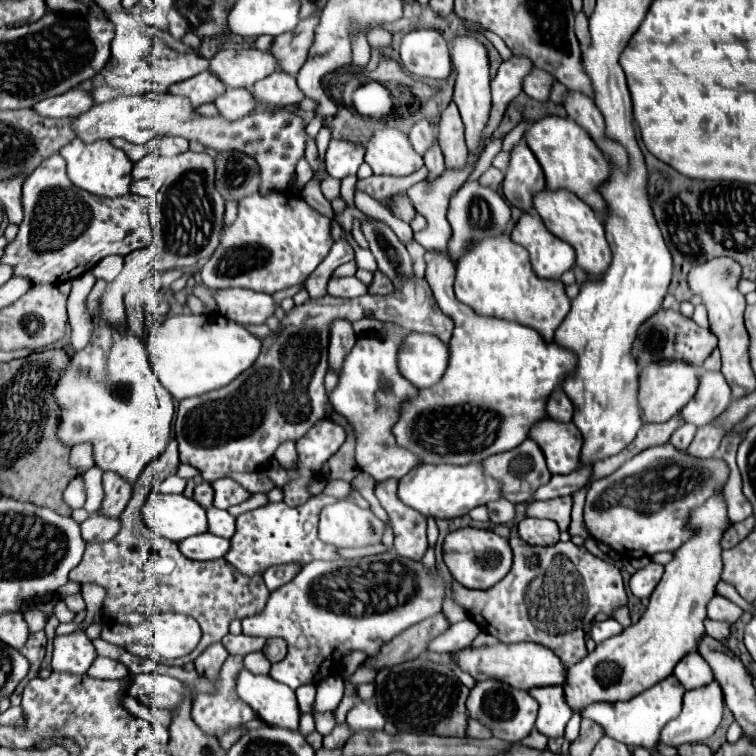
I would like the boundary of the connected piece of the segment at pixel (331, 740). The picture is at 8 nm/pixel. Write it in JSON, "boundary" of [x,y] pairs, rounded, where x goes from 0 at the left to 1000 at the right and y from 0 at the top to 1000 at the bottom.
{"boundary":[[[444,958],[444,963],[429,976],[429,989],[450,989],[463,976],[463,971],[466,966],[460,958]]]}

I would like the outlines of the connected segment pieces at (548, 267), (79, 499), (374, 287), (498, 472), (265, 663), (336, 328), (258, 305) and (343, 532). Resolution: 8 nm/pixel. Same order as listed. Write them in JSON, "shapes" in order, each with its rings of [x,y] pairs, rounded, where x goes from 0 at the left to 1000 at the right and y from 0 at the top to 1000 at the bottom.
{"shapes":[[[[693,280],[677,304],[677,317],[701,333],[701,349],[714,368],[741,368],[762,347],[762,333],[746,317],[730,312],[709,283]]],[[[98,632],[90,646],[85,648],[85,661],[87,667],[93,667],[95,672],[108,672],[111,664],[114,664],[114,646],[111,646],[111,638],[108,632]]],[[[497,357],[487,386],[489,389],[519,389],[519,386],[524,386],[524,378],[516,373],[516,368],[511,368],[503,357]]],[[[704,579],[693,582],[685,593],[680,595],[672,595],[672,598],[661,598],[656,603],[648,603],[640,608],[640,624],[653,630],[656,635],[664,638],[664,656],[669,661],[675,661],[677,667],[685,667],[685,664],[701,664],[704,661],[704,653],[712,643],[722,640],[728,635],[728,624],[722,619],[722,608],[720,608],[720,601],[714,595],[714,590],[709,590],[709,585]]],[[[331,862],[331,865],[325,865],[323,881],[333,892],[354,892],[357,889],[357,873],[347,862]]],[[[447,421],[437,429],[437,487],[442,492],[450,492],[450,484],[455,479],[455,471],[460,468],[460,463],[466,460],[471,450],[471,442],[466,437],[466,429],[455,421]]],[[[325,381],[288,384],[286,399],[291,413],[315,429],[352,429],[368,405],[357,389]]],[[[447,661],[423,677],[421,709],[444,725],[479,725],[505,714],[508,693],[492,675],[476,672],[468,664]]]]}

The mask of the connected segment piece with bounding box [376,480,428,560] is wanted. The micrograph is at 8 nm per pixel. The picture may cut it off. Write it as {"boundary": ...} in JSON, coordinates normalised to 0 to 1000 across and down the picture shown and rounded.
{"boundary":[[[524,635],[497,640],[497,659],[516,683],[521,704],[521,725],[529,735],[556,741],[566,725],[563,714],[563,683],[529,664],[524,653]]]}

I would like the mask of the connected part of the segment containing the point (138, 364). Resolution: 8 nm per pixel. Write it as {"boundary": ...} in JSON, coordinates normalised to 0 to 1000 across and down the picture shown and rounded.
{"boundary":[[[127,370],[114,397],[124,426],[122,450],[93,476],[74,513],[74,529],[82,542],[77,577],[90,590],[122,585],[124,611],[135,622],[148,622],[169,638],[177,638],[190,616],[217,598],[225,579],[230,534],[228,524],[201,492],[190,452],[172,439],[153,439],[127,429],[124,410],[130,402],[130,384],[138,384],[138,378],[138,370]]]}

